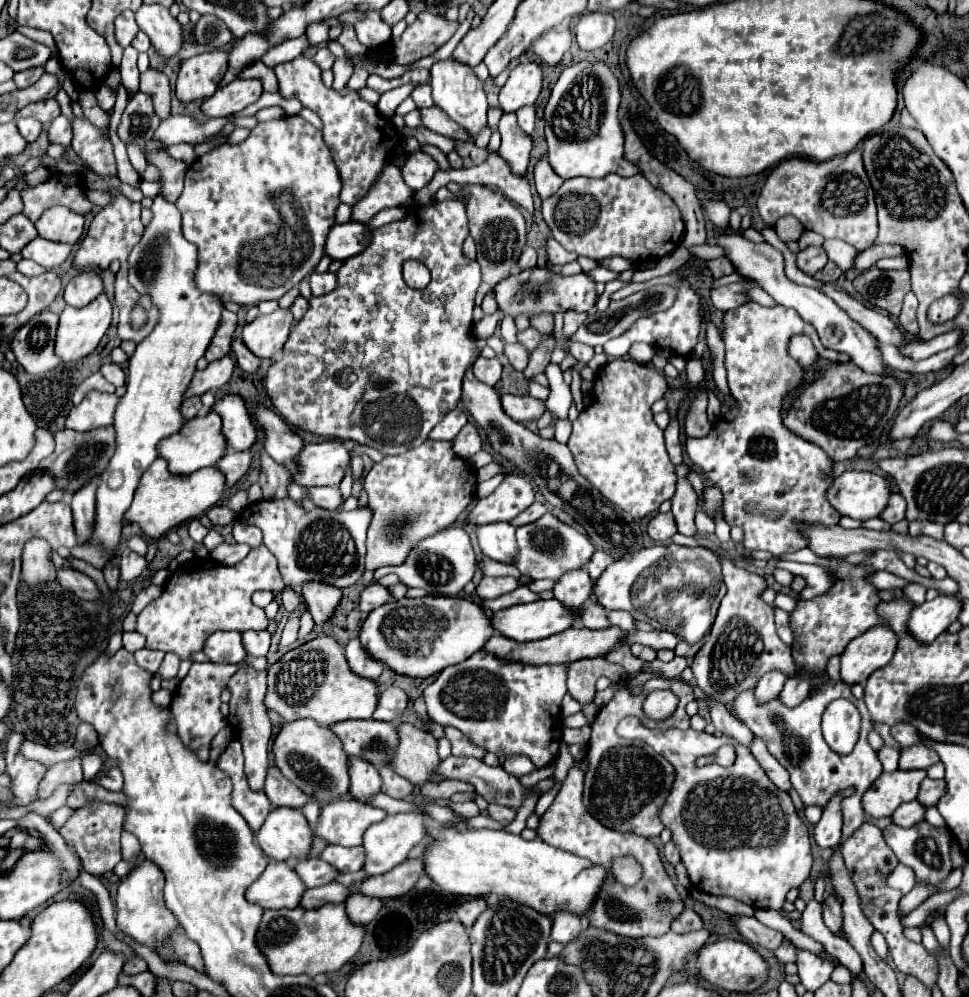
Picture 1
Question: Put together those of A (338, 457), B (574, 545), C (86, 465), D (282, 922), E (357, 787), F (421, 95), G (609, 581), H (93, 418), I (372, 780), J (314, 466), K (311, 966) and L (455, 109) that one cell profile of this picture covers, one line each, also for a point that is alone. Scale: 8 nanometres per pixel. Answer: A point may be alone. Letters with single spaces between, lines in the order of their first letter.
A J
B
C
D K
E I
F
G
H
L

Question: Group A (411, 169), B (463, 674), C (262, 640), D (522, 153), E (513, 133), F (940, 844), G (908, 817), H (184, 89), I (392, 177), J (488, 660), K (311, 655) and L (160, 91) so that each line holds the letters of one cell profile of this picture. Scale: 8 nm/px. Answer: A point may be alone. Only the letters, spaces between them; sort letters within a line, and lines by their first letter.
A
B J
C
D E
F
G
H
I
K
L

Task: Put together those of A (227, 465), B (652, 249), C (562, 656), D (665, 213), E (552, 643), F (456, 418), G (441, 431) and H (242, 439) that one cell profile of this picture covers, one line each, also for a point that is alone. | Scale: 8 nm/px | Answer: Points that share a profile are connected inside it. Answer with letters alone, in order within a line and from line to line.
A
B D
C E
F G
H

